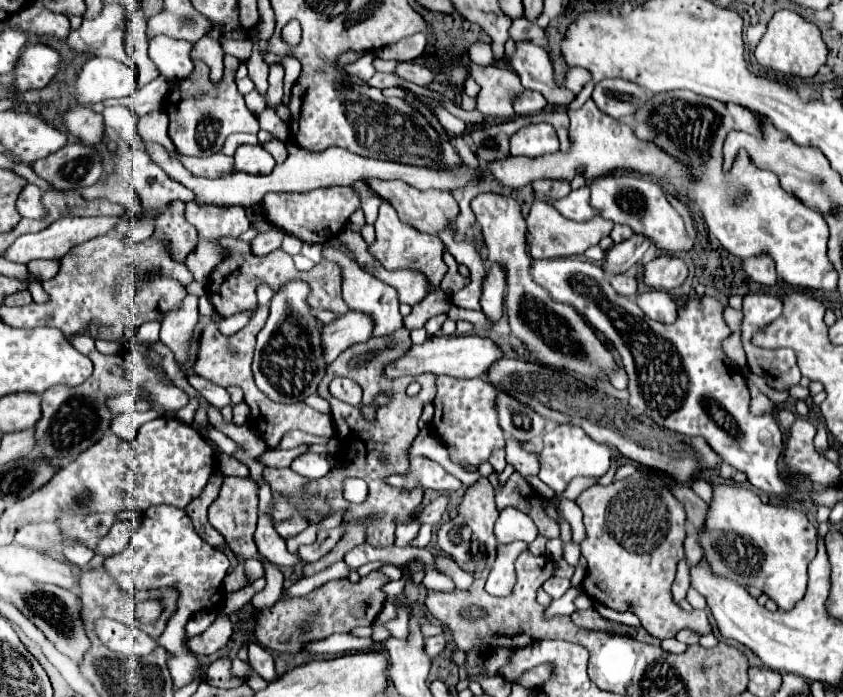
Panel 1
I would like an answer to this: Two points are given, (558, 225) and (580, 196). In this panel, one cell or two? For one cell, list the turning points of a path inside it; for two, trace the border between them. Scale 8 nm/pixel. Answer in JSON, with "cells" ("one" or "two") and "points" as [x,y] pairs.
{"cells":"two","points":[[551,203],[563,217],[573,221],[588,221],[598,216]]}

